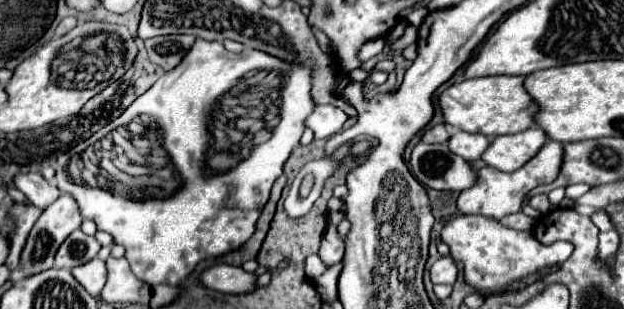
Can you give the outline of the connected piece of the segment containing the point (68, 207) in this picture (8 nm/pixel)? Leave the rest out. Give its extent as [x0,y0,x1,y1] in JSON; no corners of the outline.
[19,193,81,275]

